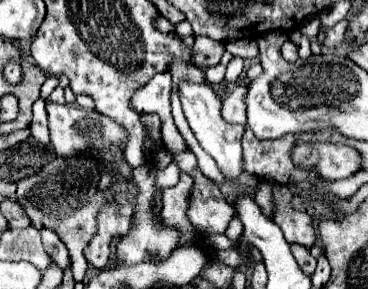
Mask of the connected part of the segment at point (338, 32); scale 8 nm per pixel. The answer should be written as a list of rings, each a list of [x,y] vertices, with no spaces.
[[[341,20],[334,28],[330,28],[326,32],[326,42],[324,46],[328,46],[330,50],[334,50],[338,45],[340,45],[344,39],[345,31],[349,25],[348,20]]]

